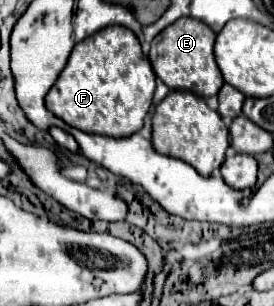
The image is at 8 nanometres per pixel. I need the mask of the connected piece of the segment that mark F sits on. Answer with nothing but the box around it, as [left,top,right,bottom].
[45,26,155,138]

